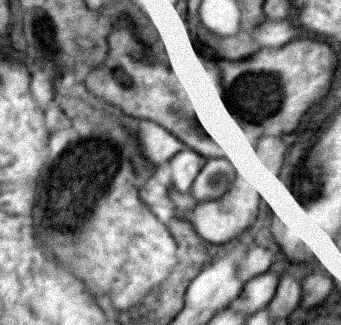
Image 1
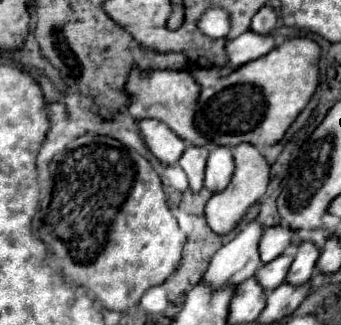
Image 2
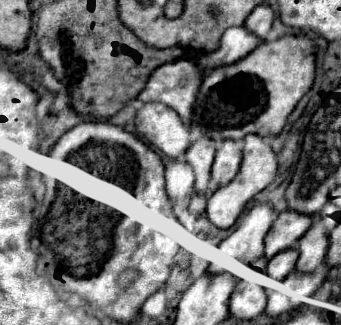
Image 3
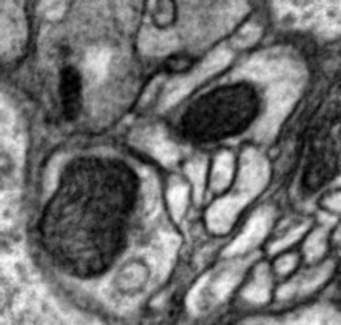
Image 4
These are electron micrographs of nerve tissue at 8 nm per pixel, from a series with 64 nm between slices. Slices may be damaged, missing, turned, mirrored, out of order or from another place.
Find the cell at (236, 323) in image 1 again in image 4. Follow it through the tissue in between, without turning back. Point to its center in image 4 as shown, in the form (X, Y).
(258, 291)

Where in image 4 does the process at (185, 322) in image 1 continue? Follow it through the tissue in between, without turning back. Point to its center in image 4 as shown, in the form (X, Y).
(260, 221)

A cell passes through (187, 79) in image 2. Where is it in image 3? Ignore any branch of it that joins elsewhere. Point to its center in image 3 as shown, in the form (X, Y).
(176, 84)

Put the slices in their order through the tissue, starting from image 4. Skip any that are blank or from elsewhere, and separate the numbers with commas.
4, 3, 2, 1

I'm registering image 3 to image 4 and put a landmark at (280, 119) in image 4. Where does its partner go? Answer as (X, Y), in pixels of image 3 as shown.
(282, 114)

